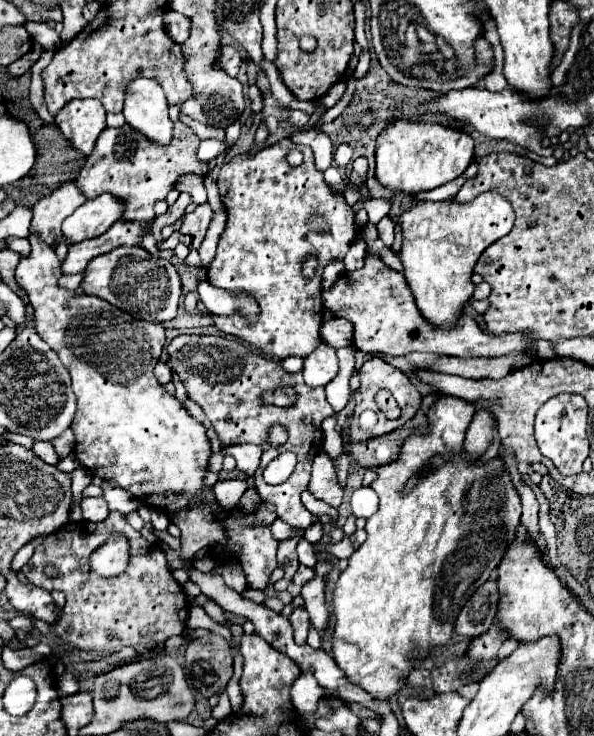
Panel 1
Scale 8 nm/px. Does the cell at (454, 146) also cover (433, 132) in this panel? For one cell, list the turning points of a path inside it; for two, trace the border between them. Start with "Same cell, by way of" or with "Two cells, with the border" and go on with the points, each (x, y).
Same cell, by way of (446, 135)

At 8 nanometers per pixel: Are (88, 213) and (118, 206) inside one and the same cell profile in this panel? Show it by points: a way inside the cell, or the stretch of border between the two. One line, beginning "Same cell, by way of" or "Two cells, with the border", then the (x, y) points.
Same cell, by way of (96, 207)

